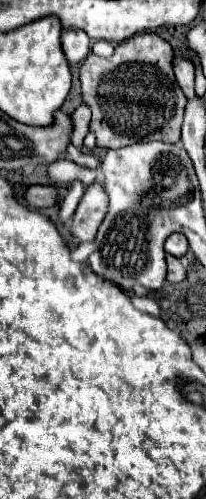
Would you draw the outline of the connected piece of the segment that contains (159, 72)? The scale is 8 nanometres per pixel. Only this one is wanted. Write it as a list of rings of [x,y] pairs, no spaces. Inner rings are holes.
[[[139,33],[135,37],[121,41],[109,59],[101,59],[91,53],[83,61],[81,75],[79,75],[81,91],[83,91],[83,101],[93,111],[91,131],[97,135],[99,147],[117,149],[117,147],[125,147],[125,145],[133,145],[133,143],[155,141],[155,139],[167,141],[167,143],[179,141],[181,123],[183,123],[183,109],[185,109],[187,97],[183,95],[181,87],[177,87],[171,63],[173,63],[173,47],[155,33]],[[145,75],[153,77],[151,85],[145,85],[145,81],[147,81],[147,79],[143,79]]]

